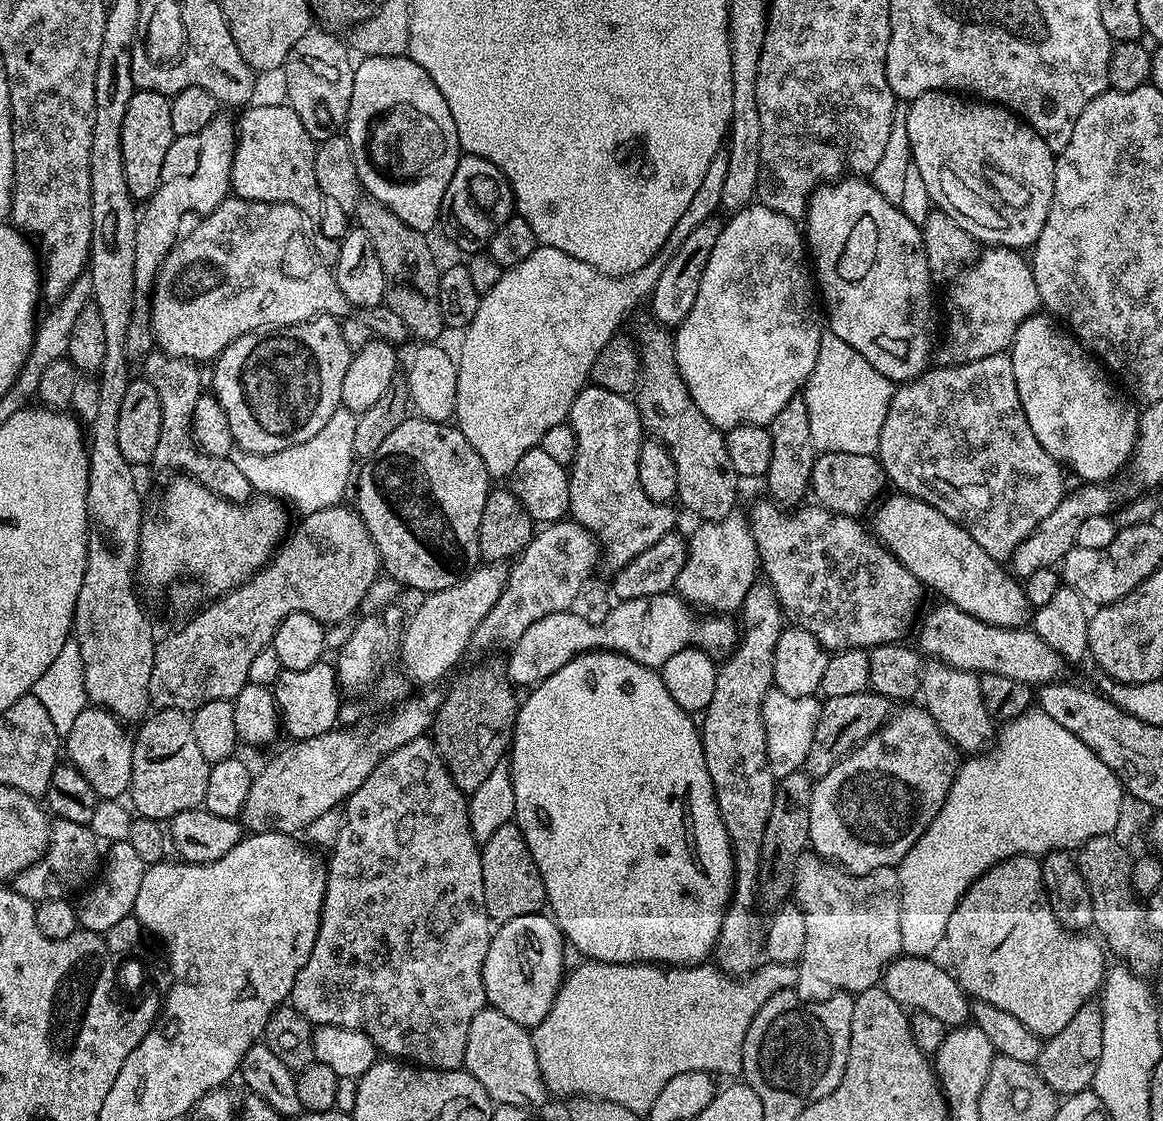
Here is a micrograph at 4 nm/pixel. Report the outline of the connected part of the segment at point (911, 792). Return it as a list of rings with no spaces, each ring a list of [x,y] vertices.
[[[900,706],[889,715],[873,736],[868,736],[852,749],[826,775],[813,783],[810,798],[810,834],[808,843],[815,855],[841,867],[856,876],[865,876],[876,868],[899,865],[914,842],[934,822],[942,802],[962,763],[958,749],[944,736],[938,722],[923,706]]]

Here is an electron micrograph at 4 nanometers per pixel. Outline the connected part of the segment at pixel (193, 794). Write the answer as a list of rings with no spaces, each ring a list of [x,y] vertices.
[[[162,708],[153,711],[137,728],[132,742],[130,789],[135,815],[167,822],[182,810],[201,807],[210,766],[198,751],[198,742],[194,742],[191,719],[176,708]]]

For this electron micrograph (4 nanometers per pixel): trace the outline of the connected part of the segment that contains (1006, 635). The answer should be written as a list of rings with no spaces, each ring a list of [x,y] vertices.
[[[940,602],[937,608],[926,612],[918,624],[918,648],[925,657],[932,656],[928,658],[933,661],[977,674],[998,674],[1029,686],[1048,684],[1065,675],[1065,660],[1057,652],[1050,650],[1050,646],[1046,646],[1046,642],[1042,642],[1042,638],[1038,638],[1038,634],[1031,627],[990,626],[966,614],[966,610],[958,610],[958,606],[947,602]]]

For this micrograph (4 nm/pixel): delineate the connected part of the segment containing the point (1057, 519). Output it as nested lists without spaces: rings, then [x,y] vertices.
[[[1088,482],[1080,487],[1084,488],[1076,488],[1073,492],[1071,489],[1064,495],[1062,502],[1054,506],[1053,512],[1046,514],[1046,518],[1042,518],[1042,522],[1038,522],[1038,526],[1034,526],[1034,530],[1030,530],[1027,538],[1012,551],[1010,568],[1017,577],[1023,578],[1034,574],[1034,570],[1056,568],[1066,553],[1074,547],[1078,526],[1082,526],[1086,518],[1109,515],[1121,499],[1119,490],[1108,488],[1112,486],[1104,482]]]

